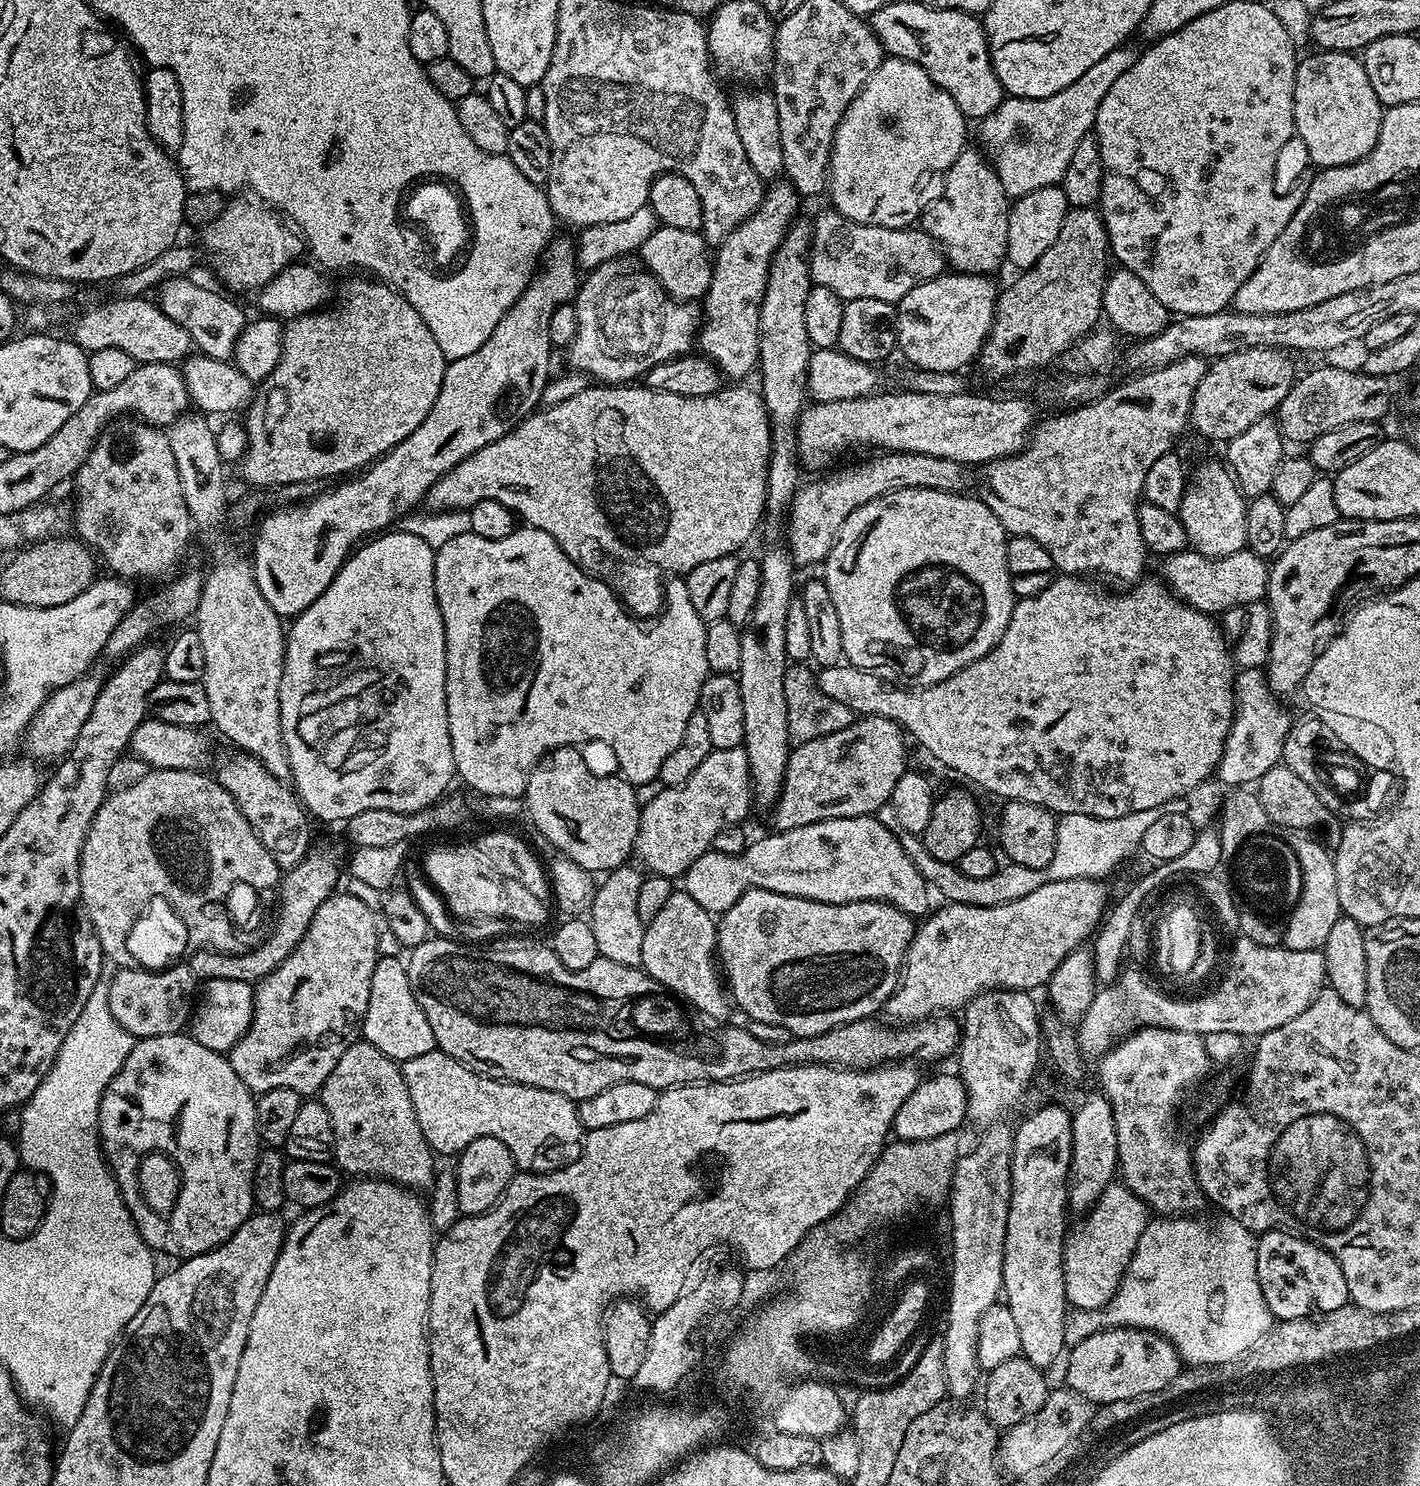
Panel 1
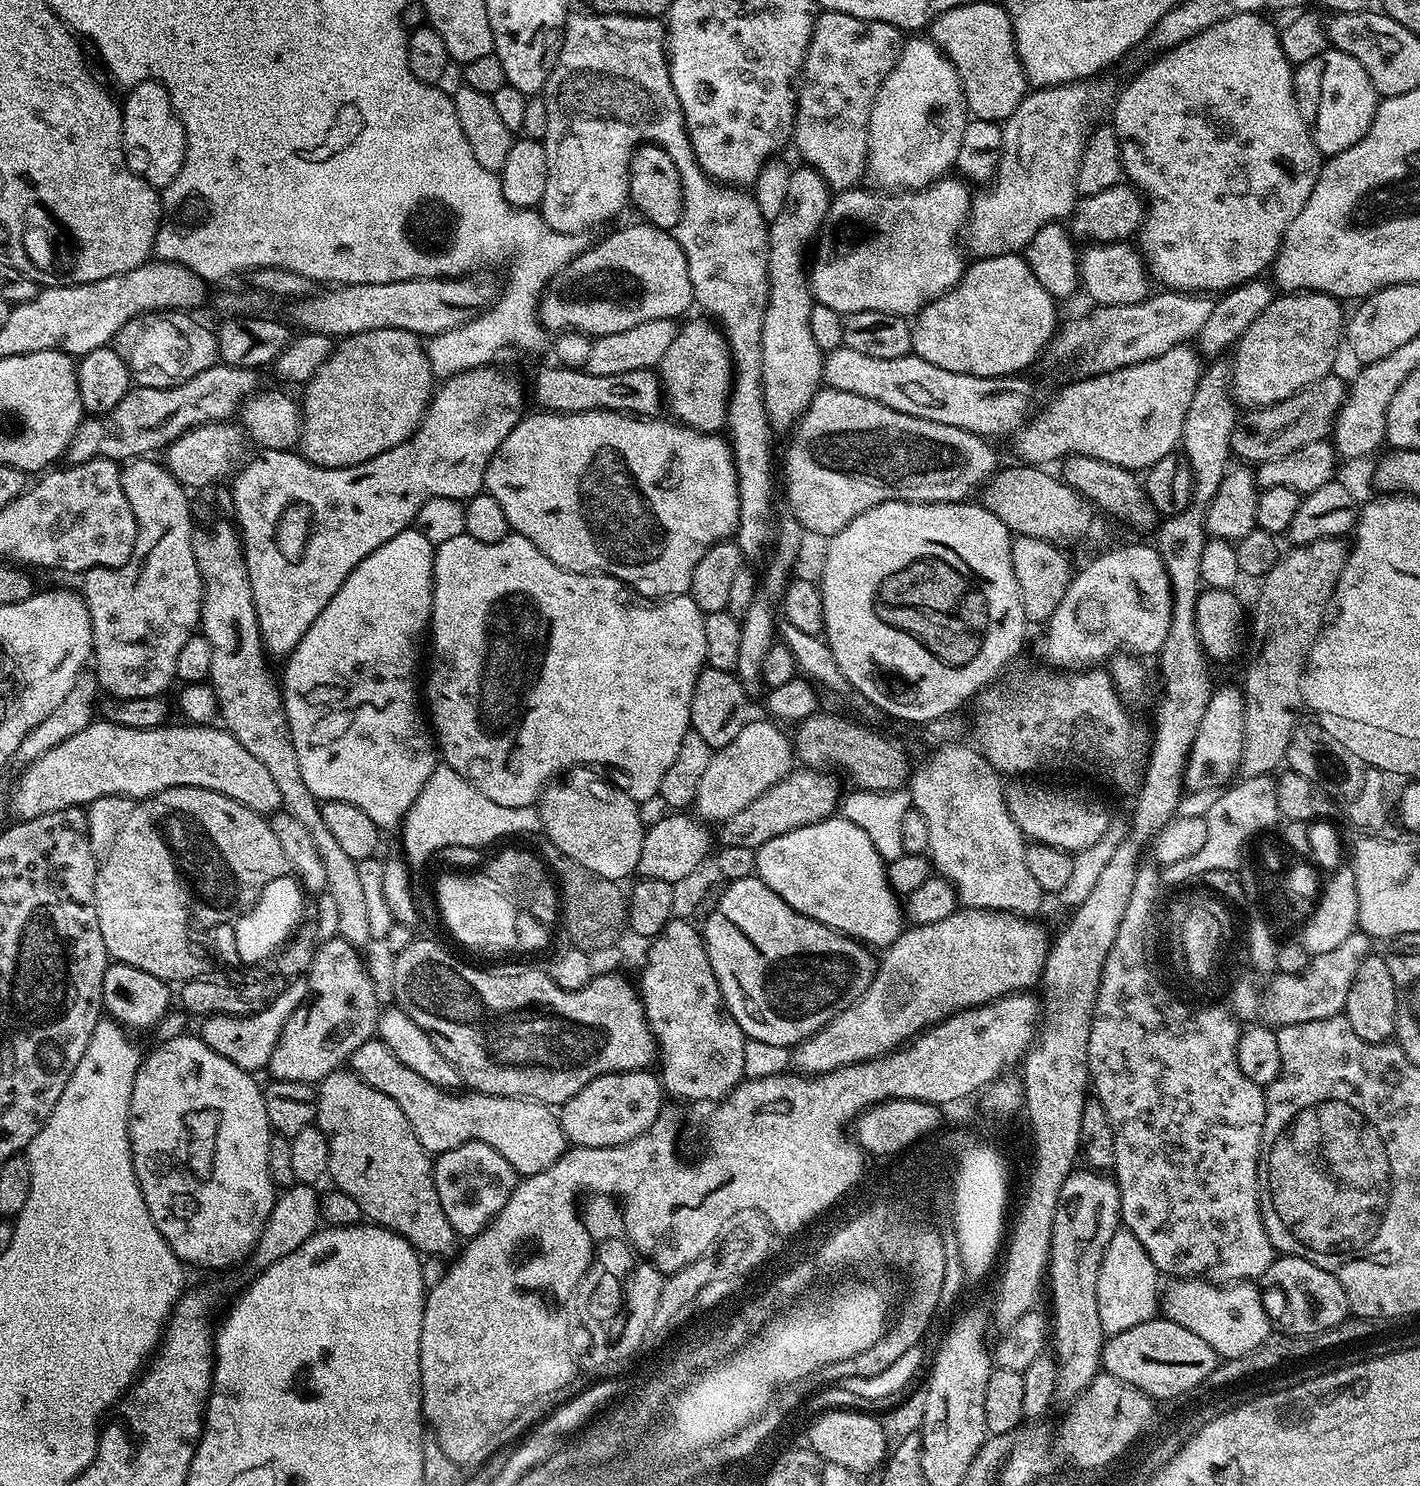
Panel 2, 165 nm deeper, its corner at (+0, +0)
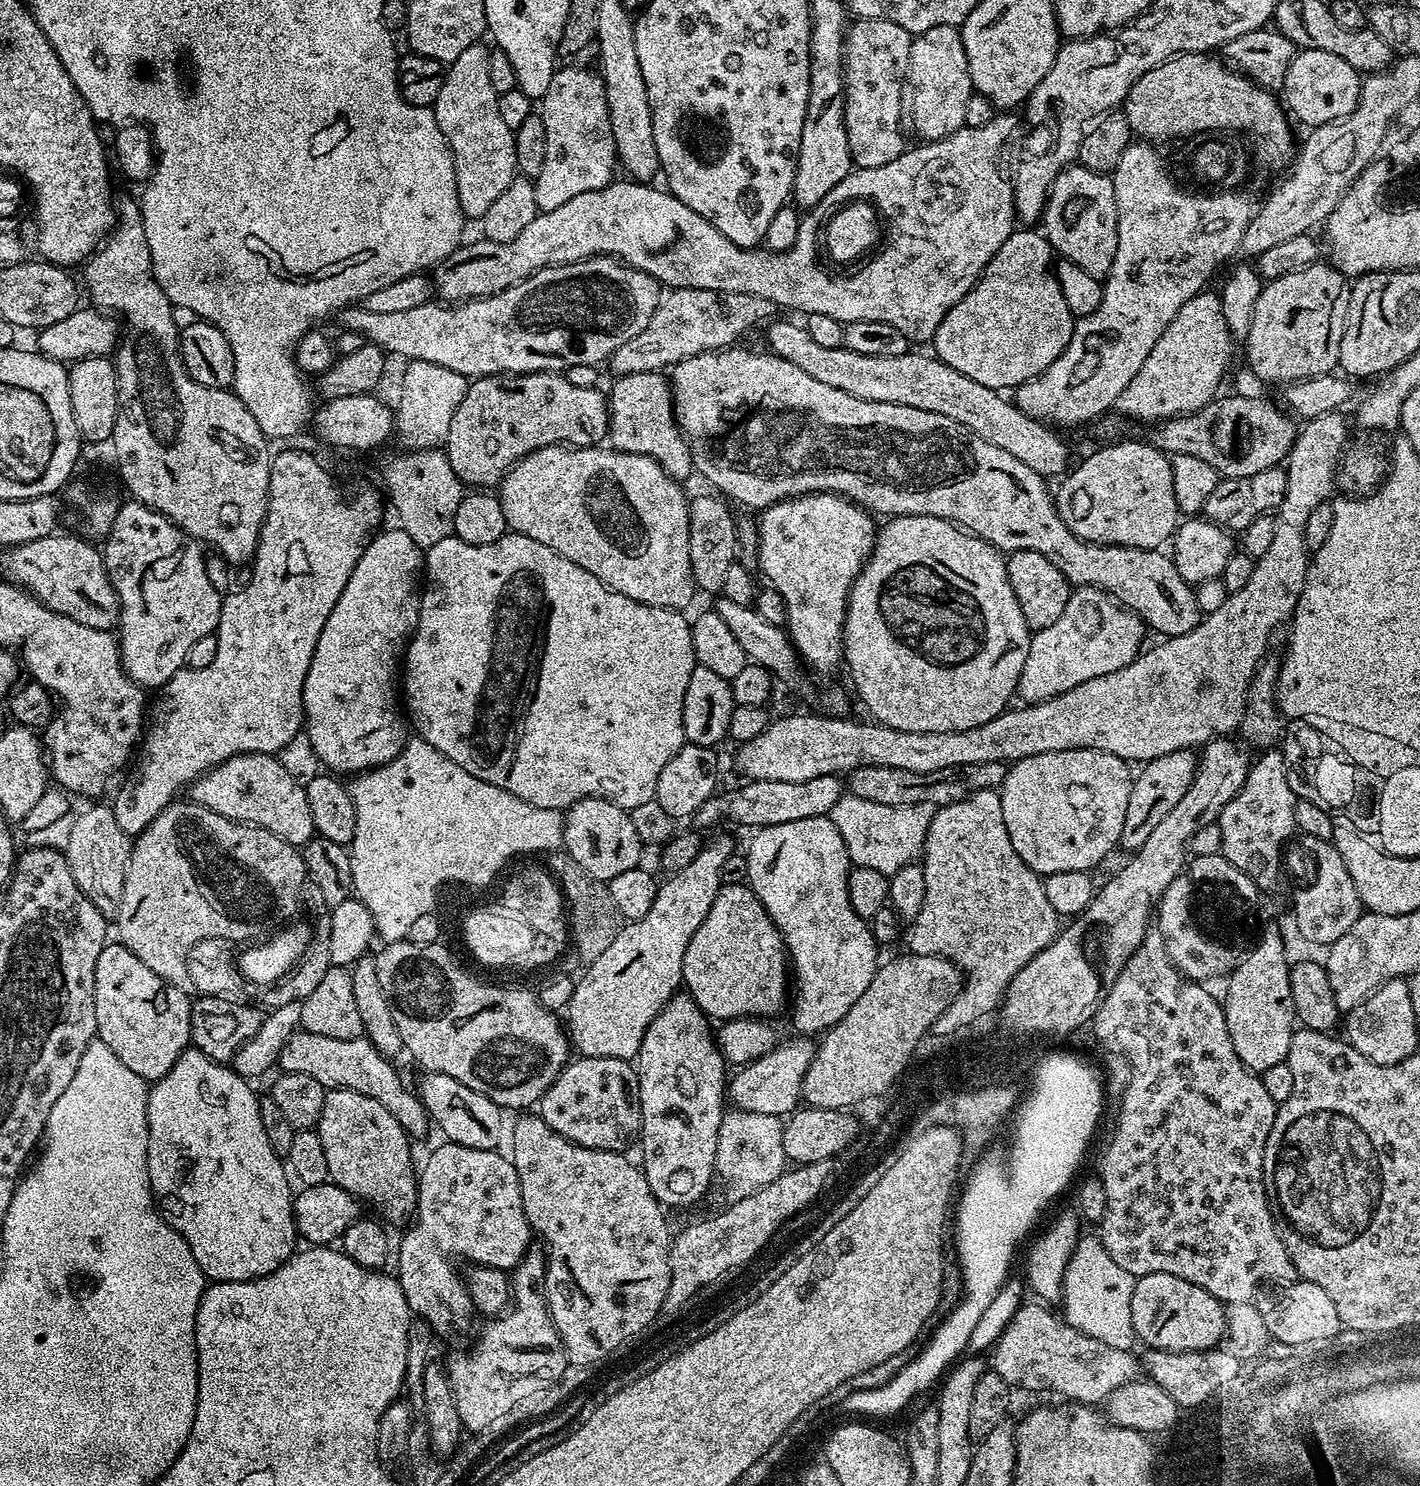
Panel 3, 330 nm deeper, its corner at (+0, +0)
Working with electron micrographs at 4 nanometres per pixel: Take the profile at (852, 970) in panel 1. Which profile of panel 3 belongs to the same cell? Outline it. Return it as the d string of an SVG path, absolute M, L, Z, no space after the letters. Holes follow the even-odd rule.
M747 883L726 884L718 890L710 914L702 918L702 926L686 946L682 984L704 1015L716 1022L772 1018L768 1016L779 1014L784 999L786 1004L790 961L784 938Z

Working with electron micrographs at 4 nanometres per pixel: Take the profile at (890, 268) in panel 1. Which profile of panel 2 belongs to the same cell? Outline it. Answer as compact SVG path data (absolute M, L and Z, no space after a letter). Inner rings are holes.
M1089 78L1075 84L1059 84L1053 88L1037 88L1029 91L1018 106L1018 110L1014 110L1014 114L1010 114L1010 118L1003 121L1004 133L1000 143L1000 161L996 167L996 175L987 185L988 192L982 193L977 200L975 197L968 209L962 244L969 257L985 260L995 256L1005 256L1011 252L1023 253L1030 238L1034 238L1034 234L1042 230L1042 226L1071 217L1078 199L1076 179L1082 150L1094 125L1099 121L1096 119L1099 118L1100 111L1104 107L1105 109L1109 107L1114 96L1114 92L1111 92L1106 85L1096 83L1100 82Z

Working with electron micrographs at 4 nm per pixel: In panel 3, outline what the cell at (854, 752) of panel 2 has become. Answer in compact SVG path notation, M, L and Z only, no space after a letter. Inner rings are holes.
M998 762L954 766L933 772L898 770L890 766L860 766L847 773L846 788L851 795L866 798L866 802L882 802L882 806L906 806L907 804L939 806L958 802L970 793L983 788L995 789L1004 781L1005 771L1005 765Z

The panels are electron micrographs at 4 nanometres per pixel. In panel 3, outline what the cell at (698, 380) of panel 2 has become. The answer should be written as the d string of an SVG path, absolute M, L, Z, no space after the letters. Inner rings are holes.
M659 371L648 373L630 373L625 376L617 376L612 380L612 392L607 393L608 398L608 434L607 439L611 447L620 452L630 454L646 454L659 462L666 471L678 481L687 481L688 475L693 475L692 455L684 441L684 434L676 424L676 418L672 410L672 385L664 380Z

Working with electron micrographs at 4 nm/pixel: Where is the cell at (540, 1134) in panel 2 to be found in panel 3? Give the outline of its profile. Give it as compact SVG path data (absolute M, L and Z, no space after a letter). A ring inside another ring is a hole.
M297 1030L282 1046L278 1068L280 1072L293 1072L294 1074L310 1074L310 1078L322 1082L325 1090L345 1088L358 1090L358 1094L366 1094L374 1098L374 1102L382 1102L394 1118L398 1118L398 1126L413 1141L420 1140L430 1129L430 1117L424 1108L419 1095L412 1092L400 1081L396 1068L389 1057L383 1056L376 1047L364 1036L339 1040L330 1038L326 1034L314 1034Z

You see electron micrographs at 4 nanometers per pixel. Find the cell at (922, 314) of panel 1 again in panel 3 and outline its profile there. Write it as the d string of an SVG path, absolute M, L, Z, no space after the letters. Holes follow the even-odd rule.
M1013 230L1006 242L998 246L998 254L990 258L976 285L950 309L946 318L942 318L930 341L937 360L950 366L950 370L958 370L958 374L966 374L966 378L974 378L974 382L982 382L982 386L1015 390L1018 385L1042 374L1046 366L1066 350L1072 337L1074 318L1058 286L1053 250L1043 234L1032 231L1036 230Z

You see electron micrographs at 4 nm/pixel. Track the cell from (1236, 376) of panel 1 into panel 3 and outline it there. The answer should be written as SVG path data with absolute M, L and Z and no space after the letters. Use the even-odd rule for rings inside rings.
M1327 262L1267 281L1254 302L1254 318L1250 318L1246 341L1249 370L1258 379L1279 386L1329 375L1340 363L1349 291L1349 281Z

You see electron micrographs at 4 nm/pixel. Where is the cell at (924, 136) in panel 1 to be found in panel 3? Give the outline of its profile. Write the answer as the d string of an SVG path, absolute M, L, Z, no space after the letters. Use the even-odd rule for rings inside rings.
M943 24L913 35L908 80L912 128L921 141L941 140L964 127L966 102L970 102L974 89L959 27Z

